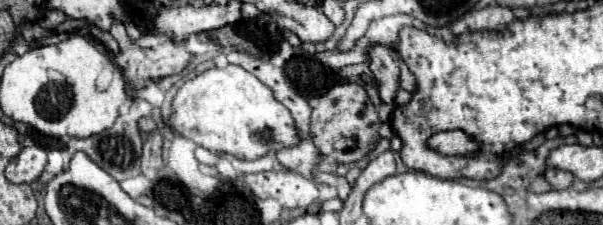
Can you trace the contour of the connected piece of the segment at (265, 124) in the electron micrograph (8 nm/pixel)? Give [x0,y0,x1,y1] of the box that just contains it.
[172,64,300,160]

